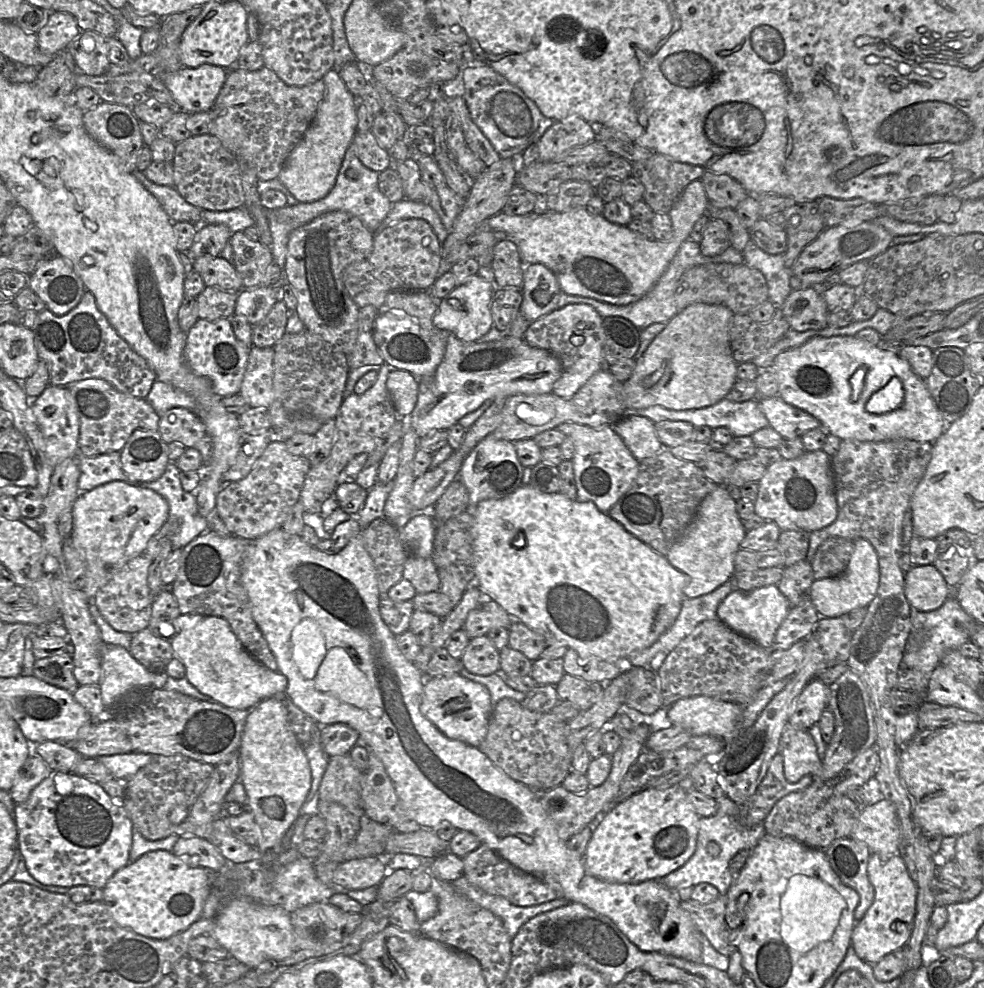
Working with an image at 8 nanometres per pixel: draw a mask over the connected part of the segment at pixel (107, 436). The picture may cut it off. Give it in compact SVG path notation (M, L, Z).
M88 378L68 386L79 416L78 454L96 456L111 451L120 452L136 430L157 430L160 417L145 398L119 392L104 379Z

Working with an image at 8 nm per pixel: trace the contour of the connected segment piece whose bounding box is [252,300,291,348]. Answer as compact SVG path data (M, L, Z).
M277 300L266 317L252 325L252 345L273 347L285 333L289 312L285 303Z

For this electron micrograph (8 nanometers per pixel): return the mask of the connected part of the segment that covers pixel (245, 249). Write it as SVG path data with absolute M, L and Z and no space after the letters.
M243 231L233 233L229 243L233 249L233 264L243 281L243 287L266 287L265 272L273 262L271 250L260 241L250 240Z

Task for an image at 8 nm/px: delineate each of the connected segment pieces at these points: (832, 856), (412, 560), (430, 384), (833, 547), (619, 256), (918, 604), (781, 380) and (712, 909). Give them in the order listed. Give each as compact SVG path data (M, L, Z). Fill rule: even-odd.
M845 837L834 840L824 852L832 870L840 881L858 893L859 904L855 909L854 916L856 921L861 920L874 900L874 888L867 874L867 866L871 854L870 849L864 842L855 840L852 837Z
M408 554L404 564L403 579L412 583L417 594L440 592L440 579L432 558Z
M454 334L445 337L446 348L443 360L432 376L419 379L418 398L409 416L409 425L419 437L434 431L447 430L466 414L477 410L486 402L506 400L513 395L552 393L554 383L562 372L560 360L550 352L529 345L523 338L504 336L498 341L466 342Z
M842 537L826 539L817 549L811 565L815 580L841 575L852 556L854 542Z
M700 179L689 183L668 212L673 228L673 237L669 242L647 240L627 226L607 221L603 215L591 215L585 207L565 212L531 212L527 215L507 215L501 212L488 218L486 222L493 231L503 232L515 242L524 265L540 263L547 267L556 276L562 292L624 306L642 298L656 284L681 244L689 238L696 221L707 214L708 204Z
M916 565L905 574L904 594L909 605L920 612L939 609L952 593L943 575L929 565Z
M855 336L813 337L800 346L781 352L770 371L777 378L779 396L783 401L817 418L827 433L841 440L881 442L910 439L935 443L943 434L944 419L925 380L919 378L910 364L897 354ZM860 367L867 369L864 387L858 400L852 402L850 379ZM893 377L899 378L904 388L902 405L879 415L867 412L865 405L870 397Z
M720 895L716 900L707 904L692 900L680 902L681 908L690 915L697 929L710 945L729 958L737 947L729 941L729 927L725 920L726 904L726 895Z

